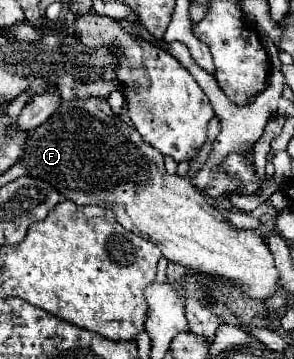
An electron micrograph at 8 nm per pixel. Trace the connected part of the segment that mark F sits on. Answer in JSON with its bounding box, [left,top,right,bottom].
[18,98,276,300]

